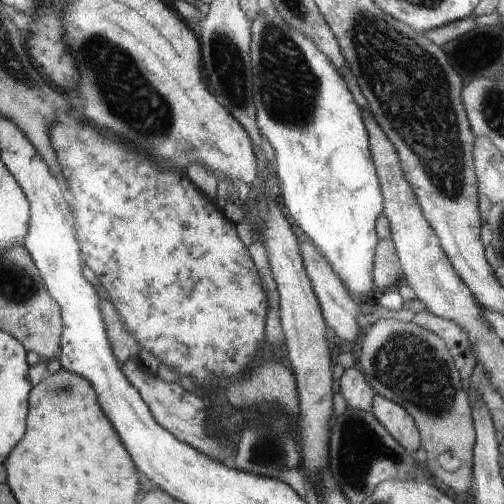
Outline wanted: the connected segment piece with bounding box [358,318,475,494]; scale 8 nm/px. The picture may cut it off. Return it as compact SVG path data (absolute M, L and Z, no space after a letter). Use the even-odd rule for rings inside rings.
M371 318L372 326L370 326L370 330L363 336L364 341L358 346L360 349L359 354L359 365L361 371L364 373L364 378L366 378L366 382L370 384L370 388L377 392L378 395L383 396L384 398L390 399L392 402L399 404L410 413L410 416L414 419L414 422L419 430L421 436L421 448L426 450L427 452L427 460L423 464L423 468L427 475L433 475L438 480L442 480L444 484L452 488L458 494L466 494L470 490L470 484L472 484L473 474L472 474L472 466L473 466L473 448L475 442L475 426L474 420L471 412L471 402L469 401L469 396L466 391L466 381L461 378L460 370L458 370L455 365L454 358L452 354L450 354L450 350L448 350L448 346L446 346L446 342L437 334L430 330L426 330L422 328L422 326L418 326L414 324L413 321L403 322L394 318L380 318L373 319Z

